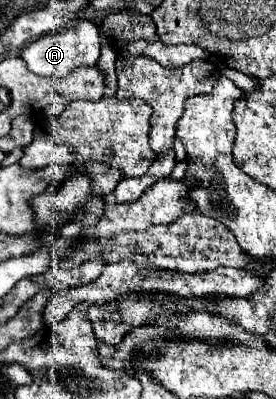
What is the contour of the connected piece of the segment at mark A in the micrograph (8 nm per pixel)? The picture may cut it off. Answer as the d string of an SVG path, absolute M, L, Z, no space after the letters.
M79 21L79 23L75 23L75 27L43 35L37 41L29 43L25 47L25 63L27 63L29 71L33 71L35 75L61 79L61 77L69 75L75 67L95 65L99 59L99 49L101 49L99 27L93 21Z

